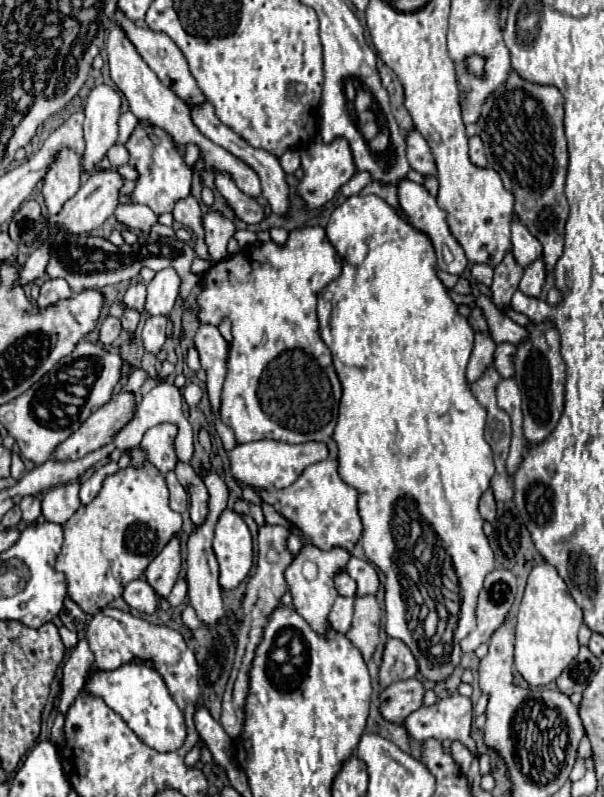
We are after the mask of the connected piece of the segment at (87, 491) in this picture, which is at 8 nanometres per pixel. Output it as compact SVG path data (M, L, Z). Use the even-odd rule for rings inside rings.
M109 462L105 464L103 468L99 468L91 478L87 478L85 482L81 482L81 492L79 492L79 498L81 498L81 504L89 504L101 490L101 484L105 480L105 476L109 474L115 474L117 472L117 462Z

